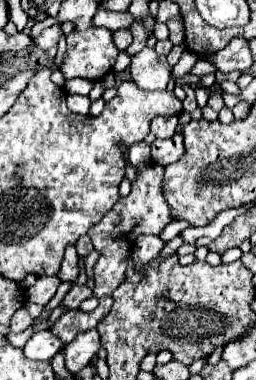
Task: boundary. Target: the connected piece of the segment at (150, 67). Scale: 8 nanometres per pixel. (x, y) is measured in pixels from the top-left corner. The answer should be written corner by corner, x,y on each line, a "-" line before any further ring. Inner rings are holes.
144,47
140,53
132,57
130,75
140,89
164,91
170,81
172,67
168,65
164,55
158,55
154,49

